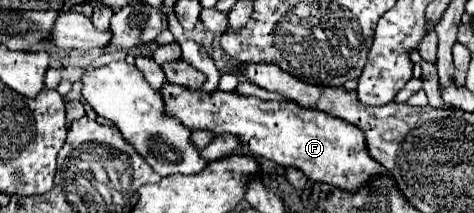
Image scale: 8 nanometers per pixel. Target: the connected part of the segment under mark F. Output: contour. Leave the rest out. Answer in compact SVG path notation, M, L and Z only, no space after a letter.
M164 83L160 97L166 105L164 111L180 119L180 123L190 131L210 131L216 137L224 133L236 135L252 155L276 161L282 167L296 167L310 181L322 181L344 191L356 191L360 185L368 183L370 175L386 171L368 155L364 135L358 127L316 109L304 109L288 101L262 101L258 97L224 91L190 91L172 83Z

